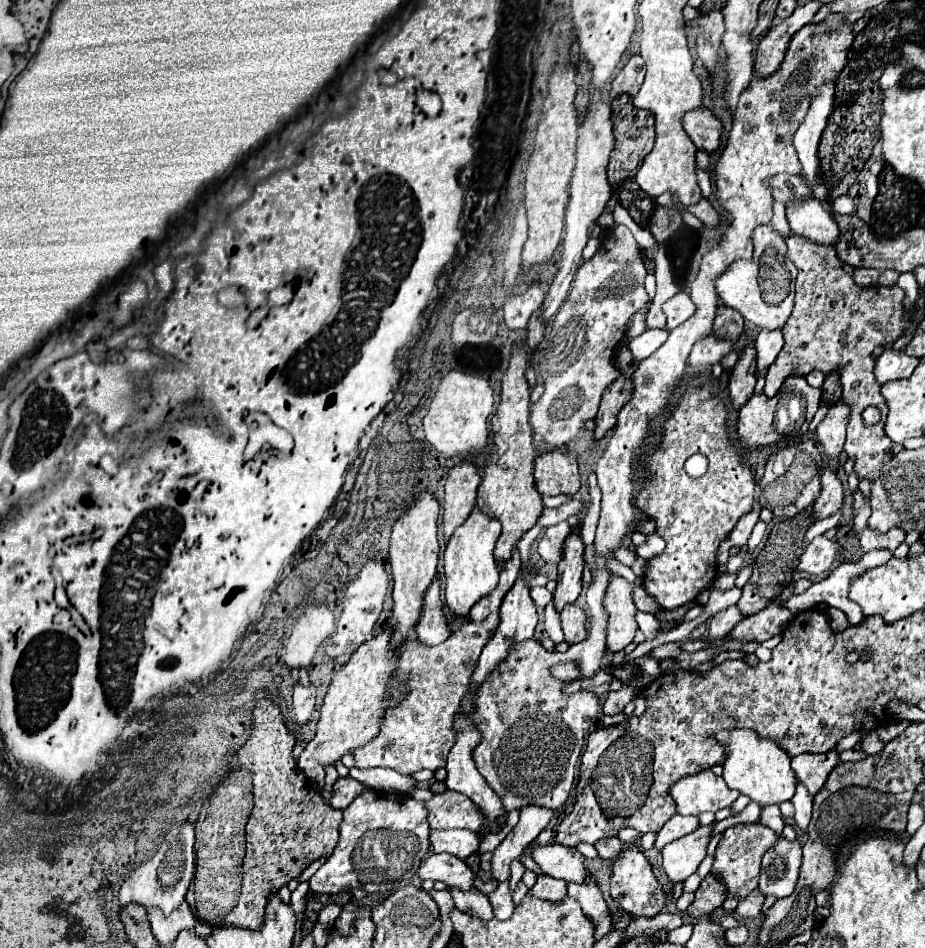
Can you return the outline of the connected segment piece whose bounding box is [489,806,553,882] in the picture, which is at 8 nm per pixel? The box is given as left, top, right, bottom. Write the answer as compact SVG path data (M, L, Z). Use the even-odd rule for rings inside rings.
M523 806L519 810L517 826L507 834L507 838L493 850L491 858L491 880L505 882L509 880L509 864L523 854L527 844L531 844L539 832L549 824L553 816L551 808L543 806Z

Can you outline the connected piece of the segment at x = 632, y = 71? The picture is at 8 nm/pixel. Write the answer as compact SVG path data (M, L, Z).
M633 54L629 62L623 66L623 70L617 74L617 78L611 82L611 100L619 98L621 94L635 96L641 90L645 78L645 66L639 54Z

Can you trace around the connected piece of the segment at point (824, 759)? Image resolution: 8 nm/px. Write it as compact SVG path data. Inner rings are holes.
M833 748L825 754L799 754L791 760L791 768L805 784L811 796L815 796L825 784L829 772L839 764L839 752Z

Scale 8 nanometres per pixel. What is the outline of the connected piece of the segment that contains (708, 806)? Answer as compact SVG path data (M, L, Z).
M701 770L699 774L681 778L669 788L669 794L681 816L717 812L739 798L739 792L729 790L725 780L715 776L711 770Z

